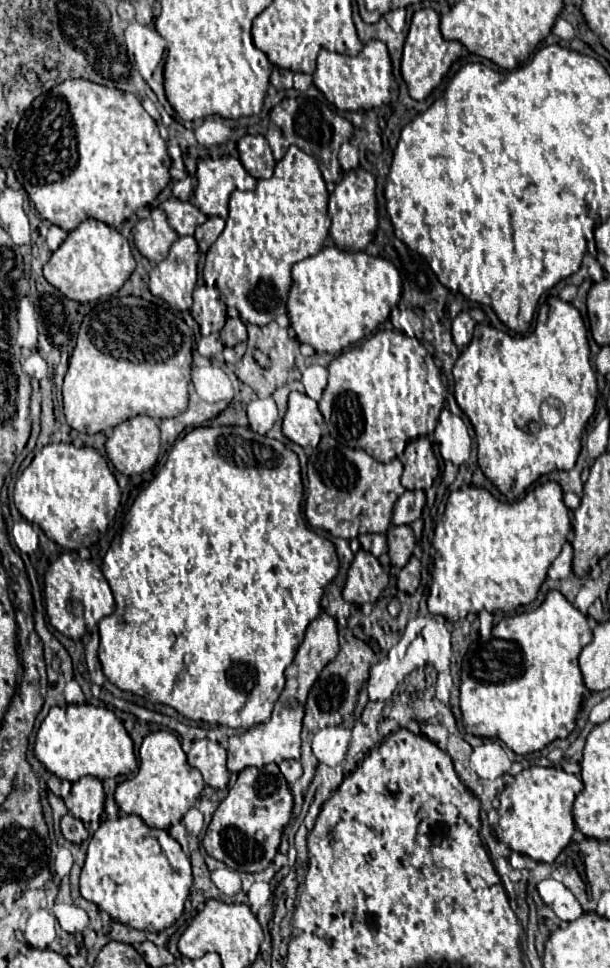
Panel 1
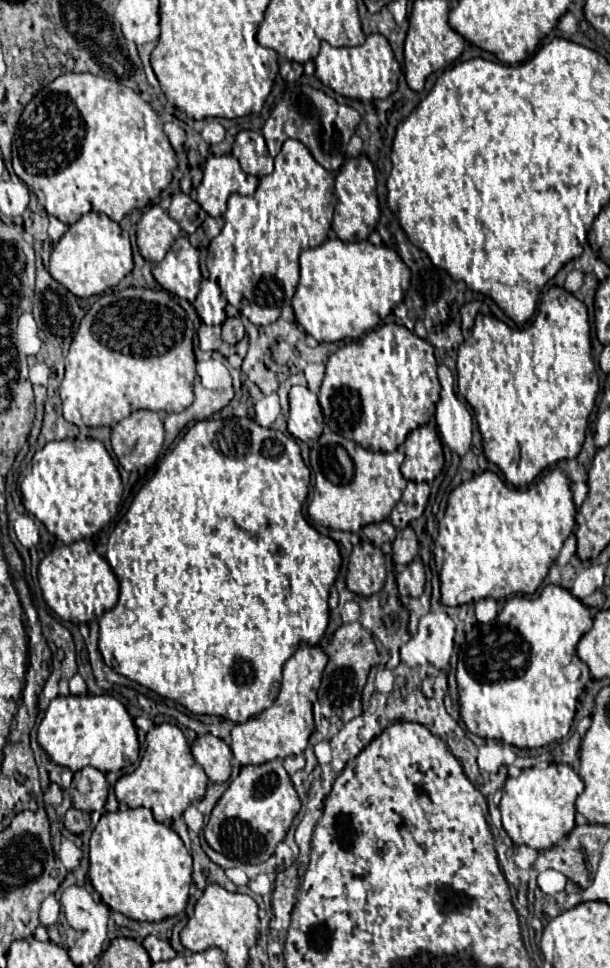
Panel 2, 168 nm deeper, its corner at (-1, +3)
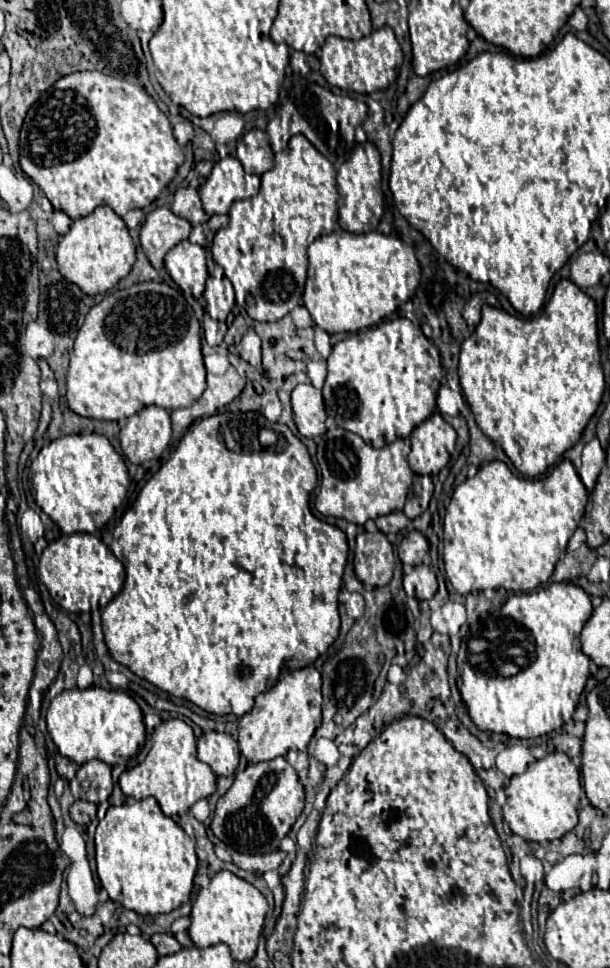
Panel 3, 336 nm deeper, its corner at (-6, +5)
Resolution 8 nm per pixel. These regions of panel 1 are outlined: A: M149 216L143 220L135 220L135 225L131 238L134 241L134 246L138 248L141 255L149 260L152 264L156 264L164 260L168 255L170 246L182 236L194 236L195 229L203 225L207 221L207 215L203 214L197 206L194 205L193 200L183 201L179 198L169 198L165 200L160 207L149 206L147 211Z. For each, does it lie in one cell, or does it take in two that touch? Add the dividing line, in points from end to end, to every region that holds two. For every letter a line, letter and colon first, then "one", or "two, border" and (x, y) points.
A: two, border (161, 207), (168, 223), (180, 236)

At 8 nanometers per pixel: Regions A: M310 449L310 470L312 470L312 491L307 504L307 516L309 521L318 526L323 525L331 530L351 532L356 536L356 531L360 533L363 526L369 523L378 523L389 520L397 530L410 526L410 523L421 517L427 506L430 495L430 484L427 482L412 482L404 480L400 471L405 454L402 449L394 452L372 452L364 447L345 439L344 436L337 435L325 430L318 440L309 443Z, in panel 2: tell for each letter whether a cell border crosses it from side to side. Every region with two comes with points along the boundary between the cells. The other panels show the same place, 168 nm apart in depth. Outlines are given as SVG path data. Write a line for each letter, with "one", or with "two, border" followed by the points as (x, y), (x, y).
A: two, border (407, 481), (406, 486), (401, 491), (399, 500), (391, 509), (389, 519)

